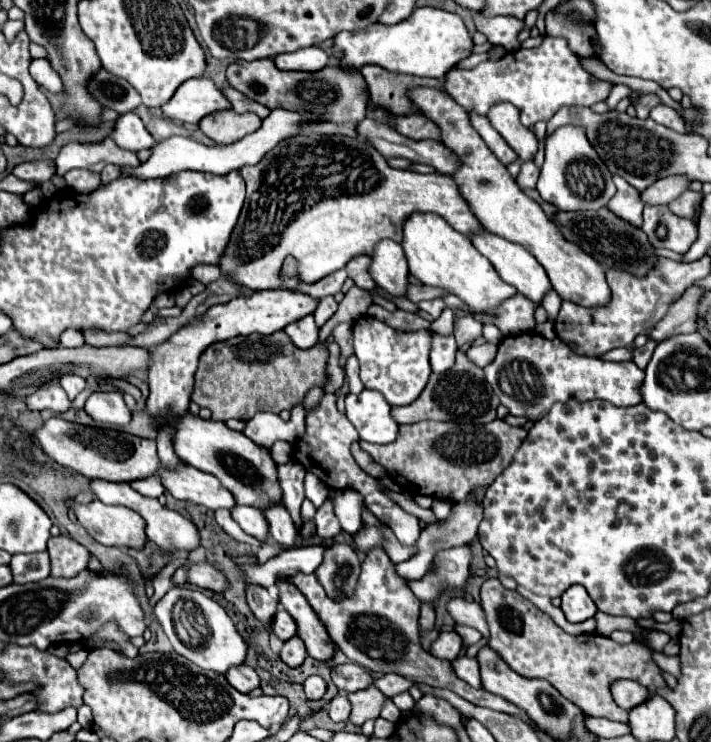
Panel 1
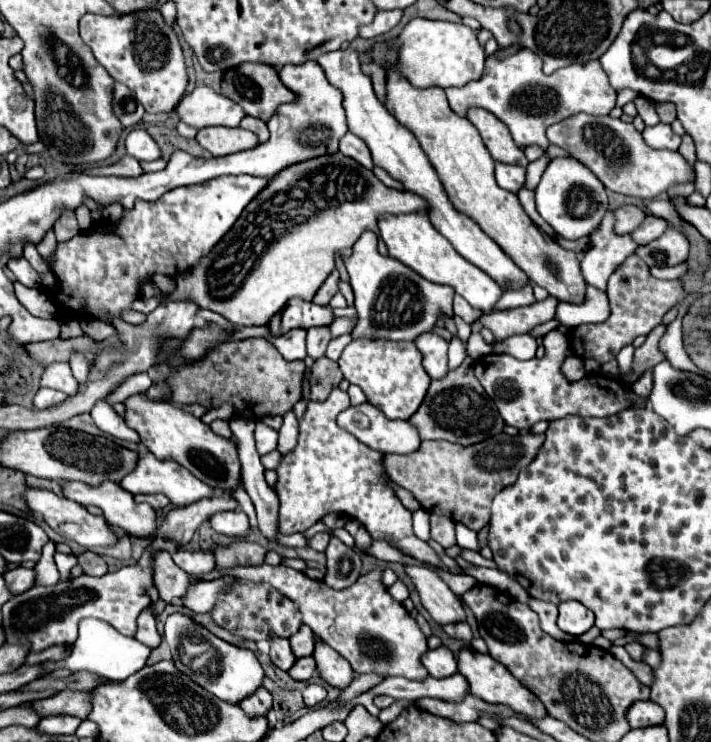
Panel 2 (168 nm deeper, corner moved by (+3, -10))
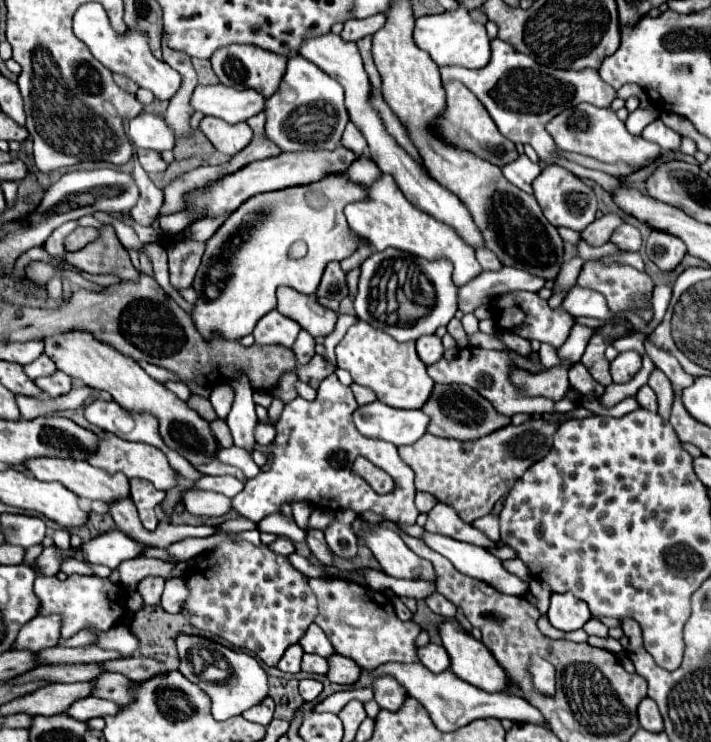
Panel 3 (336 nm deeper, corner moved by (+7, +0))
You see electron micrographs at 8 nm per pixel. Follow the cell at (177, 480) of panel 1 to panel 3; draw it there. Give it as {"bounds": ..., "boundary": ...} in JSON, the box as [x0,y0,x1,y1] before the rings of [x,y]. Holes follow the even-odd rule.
{"bounds":[88,433,178,491],"boundary":[[[102,433],[102,437],[100,437],[100,441],[98,441],[98,449],[96,449],[94,455],[90,455],[88,463],[90,463],[92,467],[100,467],[100,469],[104,469],[104,471],[108,471],[108,473],[120,471],[120,473],[124,473],[128,479],[132,479],[132,477],[146,479],[146,481],[150,481],[156,489],[162,489],[162,491],[172,489],[172,487],[176,485],[176,477],[178,477],[176,471],[170,467],[166,455],[164,455],[160,449],[156,449],[156,447],[152,447],[152,445],[146,445],[146,443],[124,441],[124,439],[116,437],[114,433]]]}

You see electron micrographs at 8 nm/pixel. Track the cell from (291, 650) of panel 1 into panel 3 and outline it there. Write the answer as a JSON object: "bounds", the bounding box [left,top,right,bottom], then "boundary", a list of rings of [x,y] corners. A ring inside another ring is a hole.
{"bounds":[302,655,328,675],"boundary":[[[304,655],[302,657],[302,671],[326,675],[328,673],[328,661],[318,657],[318,655]]]}

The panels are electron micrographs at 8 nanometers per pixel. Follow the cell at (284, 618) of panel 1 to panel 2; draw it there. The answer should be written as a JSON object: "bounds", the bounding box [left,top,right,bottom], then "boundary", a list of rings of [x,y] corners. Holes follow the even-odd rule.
{"bounds":[290,623,314,657],"boundary":[[[302,623],[302,627],[290,637],[290,647],[294,651],[296,657],[302,657],[302,655],[312,655],[314,651],[314,633],[310,631],[310,627],[306,627]]]}

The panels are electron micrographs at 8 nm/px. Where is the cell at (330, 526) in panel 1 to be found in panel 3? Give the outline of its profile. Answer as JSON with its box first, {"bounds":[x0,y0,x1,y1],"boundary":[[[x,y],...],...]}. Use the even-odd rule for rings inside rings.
{"bounds":[306,529,332,567],"boundary":[[[310,529],[308,531],[308,537],[306,537],[306,543],[308,543],[312,555],[318,559],[318,563],[322,563],[326,567],[332,565],[332,553],[330,553],[326,541],[324,541],[324,531]]]}

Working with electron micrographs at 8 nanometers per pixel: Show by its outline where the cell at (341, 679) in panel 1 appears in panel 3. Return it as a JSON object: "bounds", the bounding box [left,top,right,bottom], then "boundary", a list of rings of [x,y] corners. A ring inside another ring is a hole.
{"bounds":[372,675,408,711],"boundary":[[[390,675],[376,677],[372,683],[372,689],[374,689],[376,703],[388,711],[398,711],[408,699],[406,689],[402,689],[402,685],[398,685],[398,681]]]}

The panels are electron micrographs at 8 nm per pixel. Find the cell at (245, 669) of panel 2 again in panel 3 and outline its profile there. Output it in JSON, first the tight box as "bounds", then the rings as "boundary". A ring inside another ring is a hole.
{"bounds":[176,635,268,721],"boundary":[[[180,635],[176,639],[176,647],[180,655],[180,673],[212,699],[212,717],[216,721],[242,715],[246,709],[262,703],[268,697],[268,677],[252,655],[194,635]]]}

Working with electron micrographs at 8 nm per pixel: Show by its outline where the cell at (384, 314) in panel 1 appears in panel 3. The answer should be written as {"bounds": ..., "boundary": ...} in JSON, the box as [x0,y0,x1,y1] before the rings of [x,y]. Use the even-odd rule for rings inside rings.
{"bounds":[416,335,444,365],"boundary":[[[422,335],[422,337],[418,337],[416,339],[416,349],[418,349],[420,359],[426,365],[436,363],[444,353],[444,347],[442,347],[442,341],[440,341],[438,335]]]}

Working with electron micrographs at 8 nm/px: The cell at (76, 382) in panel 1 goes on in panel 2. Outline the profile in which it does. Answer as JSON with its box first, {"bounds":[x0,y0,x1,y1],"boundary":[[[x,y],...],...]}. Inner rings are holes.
{"bounds":[40,363,78,395],"boundary":[[[52,363],[50,367],[46,367],[40,385],[64,391],[66,395],[76,395],[78,393],[78,381],[74,379],[68,363]]]}

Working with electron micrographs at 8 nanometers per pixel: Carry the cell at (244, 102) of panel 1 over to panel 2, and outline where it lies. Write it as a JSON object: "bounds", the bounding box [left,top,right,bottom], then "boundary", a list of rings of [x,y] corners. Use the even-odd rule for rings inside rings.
{"bounds":[240,115,268,141],"boundary":[[[246,115],[246,117],[242,119],[240,127],[242,127],[242,129],[248,129],[248,131],[252,131],[252,133],[256,133],[256,135],[260,137],[260,141],[268,139],[268,127],[266,127],[266,123],[260,121],[260,119],[256,119],[256,117]]]}

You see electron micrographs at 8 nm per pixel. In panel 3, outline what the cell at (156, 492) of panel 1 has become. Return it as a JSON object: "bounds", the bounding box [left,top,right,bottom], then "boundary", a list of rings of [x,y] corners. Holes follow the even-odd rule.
{"bounds":[130,479,162,531],"boundary":[[[130,479],[130,497],[134,499],[134,505],[138,509],[144,529],[154,531],[158,525],[158,519],[154,515],[154,507],[162,503],[162,491],[154,489],[154,485],[150,485],[150,481]]]}

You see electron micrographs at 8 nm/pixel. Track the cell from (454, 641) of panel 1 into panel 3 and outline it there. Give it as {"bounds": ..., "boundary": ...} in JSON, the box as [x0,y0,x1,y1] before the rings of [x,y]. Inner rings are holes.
{"bounds":[418,643,450,673],"boundary":[[[428,643],[426,647],[420,647],[418,649],[418,659],[424,667],[428,667],[432,673],[442,673],[450,667],[450,659],[448,659],[448,653],[442,645],[434,645],[434,643]]]}

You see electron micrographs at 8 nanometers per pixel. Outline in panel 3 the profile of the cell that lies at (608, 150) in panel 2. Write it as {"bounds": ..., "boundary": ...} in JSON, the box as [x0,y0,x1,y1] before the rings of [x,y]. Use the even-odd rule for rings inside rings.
{"bounds":[546,103,660,167],"boundary":[[[580,103],[576,107],[564,109],[562,113],[558,113],[552,121],[546,123],[546,131],[554,137],[556,145],[562,151],[574,151],[580,155],[588,155],[594,157],[598,161],[604,163],[616,163],[616,161],[624,161],[628,165],[640,167],[644,161],[656,157],[660,153],[660,147],[644,141],[642,137],[630,135],[624,127],[624,123],[616,117],[616,113],[612,109],[600,109],[588,103]]]}

